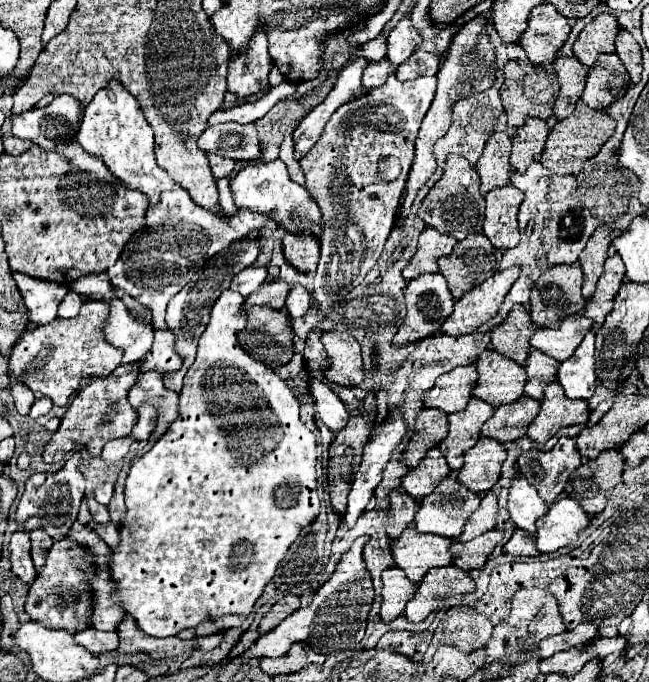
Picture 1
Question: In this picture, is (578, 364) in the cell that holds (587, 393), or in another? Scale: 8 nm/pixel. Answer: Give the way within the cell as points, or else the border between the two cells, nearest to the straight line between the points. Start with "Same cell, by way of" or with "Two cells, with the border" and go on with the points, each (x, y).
Same cell, by way of (586, 393)

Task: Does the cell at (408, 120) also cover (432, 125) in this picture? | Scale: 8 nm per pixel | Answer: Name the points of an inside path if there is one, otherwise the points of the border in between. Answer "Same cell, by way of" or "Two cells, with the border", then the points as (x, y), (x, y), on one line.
Two cells, with the border (402, 200), (415, 158), (418, 132), (437, 92), (438, 79), (436, 76)

